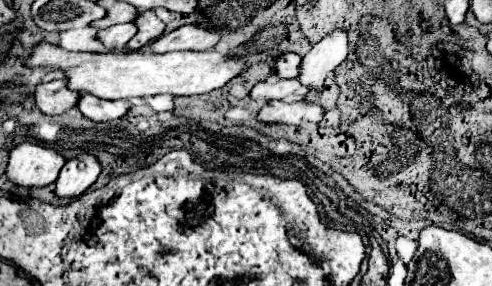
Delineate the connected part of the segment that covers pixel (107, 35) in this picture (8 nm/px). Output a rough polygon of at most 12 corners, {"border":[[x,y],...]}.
{"border":[[133,23],[97,33],[105,51],[117,51],[137,33]]}

